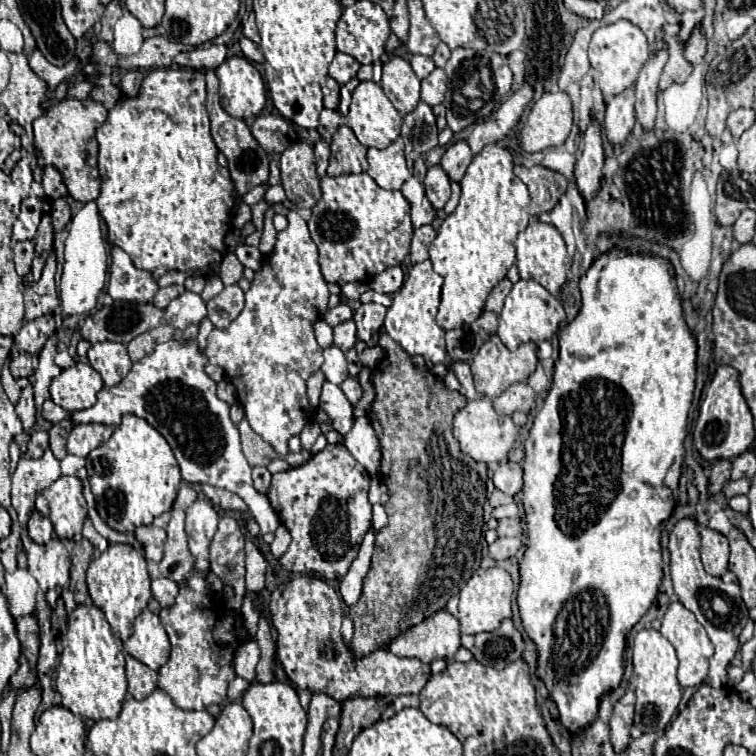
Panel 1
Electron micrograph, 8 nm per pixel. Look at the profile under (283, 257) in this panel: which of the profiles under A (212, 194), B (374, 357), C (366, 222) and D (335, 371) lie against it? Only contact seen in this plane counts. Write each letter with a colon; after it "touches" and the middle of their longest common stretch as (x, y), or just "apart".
A: apart
B: apart
C: touches (318, 253)
D: touches (323, 359)

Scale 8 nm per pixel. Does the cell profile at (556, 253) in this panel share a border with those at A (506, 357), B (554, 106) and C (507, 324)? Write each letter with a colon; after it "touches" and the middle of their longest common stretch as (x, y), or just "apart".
A: apart
B: apart
C: touches (541, 285)

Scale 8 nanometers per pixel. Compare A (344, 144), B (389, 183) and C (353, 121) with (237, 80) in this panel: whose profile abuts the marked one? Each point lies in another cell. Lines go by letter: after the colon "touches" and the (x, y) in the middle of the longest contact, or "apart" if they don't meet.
A: apart
B: apart
C: apart

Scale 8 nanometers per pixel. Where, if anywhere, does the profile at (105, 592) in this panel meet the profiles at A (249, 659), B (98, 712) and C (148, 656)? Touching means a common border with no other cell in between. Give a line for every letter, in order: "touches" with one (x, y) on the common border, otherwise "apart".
A: apart
B: touches (107, 622)
C: touches (133, 624)

